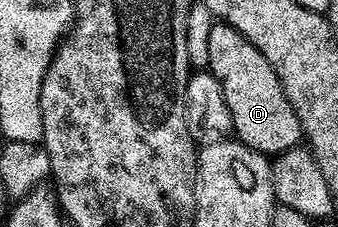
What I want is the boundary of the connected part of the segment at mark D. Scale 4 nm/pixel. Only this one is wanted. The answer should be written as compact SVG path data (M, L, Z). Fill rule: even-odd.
M215 21L208 32L209 73L216 76L228 104L232 134L248 148L267 156L283 154L303 141L302 125L268 60L236 28Z

